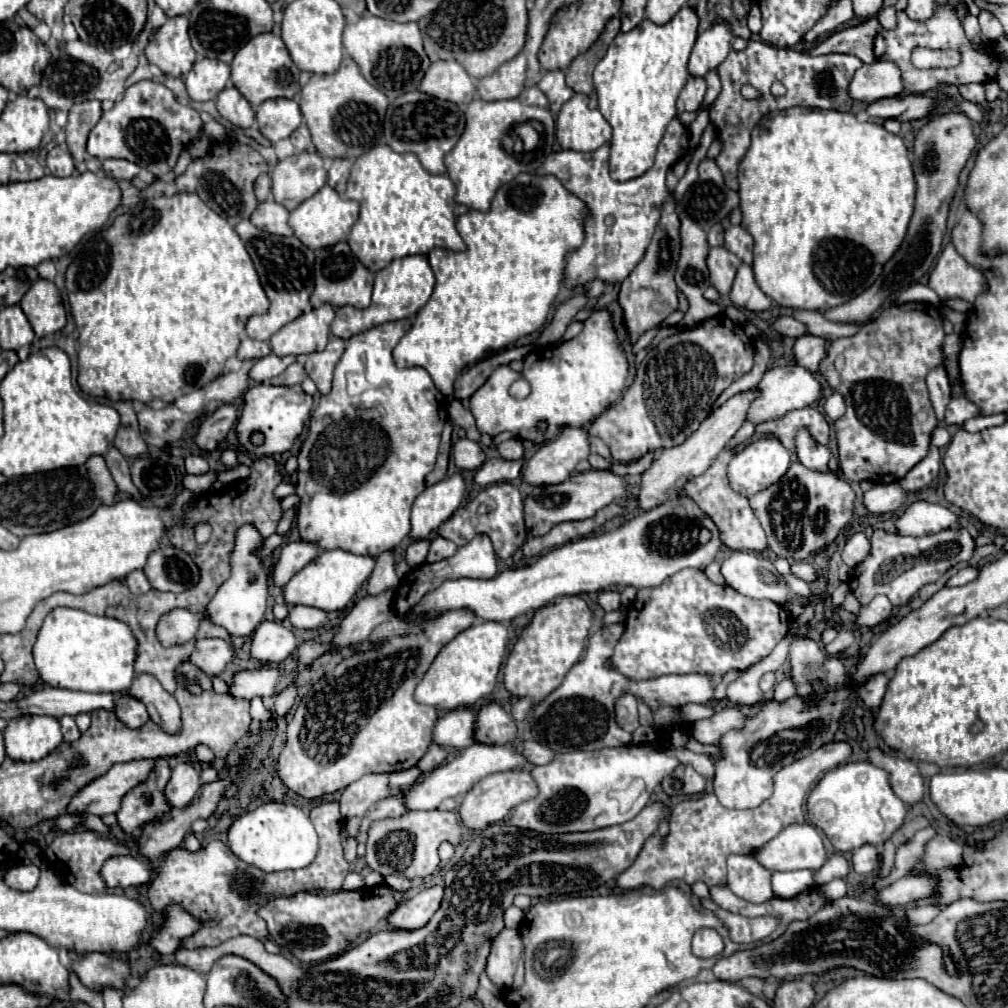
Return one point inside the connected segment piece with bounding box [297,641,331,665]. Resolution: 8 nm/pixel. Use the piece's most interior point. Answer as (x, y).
(308, 651)

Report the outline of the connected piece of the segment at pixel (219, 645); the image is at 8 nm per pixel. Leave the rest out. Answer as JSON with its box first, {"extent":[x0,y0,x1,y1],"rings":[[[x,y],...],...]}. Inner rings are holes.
{"extent":[189,639,233,677],"rings":[[[199,639],[195,645],[195,651],[189,657],[189,663],[199,667],[203,673],[213,677],[215,673],[221,673],[225,665],[231,661],[233,649],[221,641],[221,639]]]}

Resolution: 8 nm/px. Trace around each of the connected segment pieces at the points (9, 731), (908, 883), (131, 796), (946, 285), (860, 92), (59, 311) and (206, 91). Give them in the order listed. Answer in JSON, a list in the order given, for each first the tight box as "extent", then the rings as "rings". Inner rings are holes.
[{"extent":[3,715,63,761],"rings":[[[49,715],[15,717],[9,721],[3,737],[7,755],[19,761],[37,761],[63,741],[59,719]]]},{"extent":[877,873,939,907],"rings":[[[929,873],[921,875],[907,875],[887,889],[881,889],[877,895],[877,901],[887,907],[905,907],[905,905],[917,905],[921,901],[931,901],[937,897],[937,885],[939,879]]]},{"extent":[117,759,171,833],"rings":[[[157,759],[155,769],[147,777],[147,781],[137,785],[123,797],[121,809],[117,811],[117,821],[125,833],[131,833],[145,823],[163,817],[171,809],[163,797],[163,789],[169,777],[171,767],[167,759]]]},{"extent":[929,243,987,303],"rings":[[[949,243],[929,277],[929,287],[941,297],[941,301],[947,297],[959,297],[973,303],[975,297],[987,289],[987,281]]]},{"extent":[849,61,903,103],"rings":[[[873,61],[855,71],[849,95],[857,101],[873,103],[885,97],[899,97],[903,89],[903,75],[893,61]]]},{"extent":[19,279,67,337],"rings":[[[39,279],[25,293],[25,297],[19,305],[21,305],[23,313],[27,315],[37,337],[53,335],[53,333],[61,331],[67,323],[65,307],[61,303],[57,287],[47,279]]]},{"extent":[185,59,231,101],"rings":[[[215,59],[195,61],[193,69],[185,77],[187,93],[193,101],[217,99],[217,95],[225,89],[229,75],[231,75],[231,67],[223,61],[215,61]]]}]

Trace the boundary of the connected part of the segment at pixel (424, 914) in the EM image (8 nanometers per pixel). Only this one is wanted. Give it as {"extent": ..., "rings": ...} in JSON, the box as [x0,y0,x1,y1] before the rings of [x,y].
{"extent":[387,885,443,931],"rings":[[[435,885],[435,887],[423,889],[421,893],[417,893],[409,901],[397,905],[389,913],[389,917],[387,917],[389,929],[393,929],[393,931],[397,931],[397,929],[403,929],[403,931],[421,929],[435,915],[435,911],[441,905],[441,899],[443,899],[443,887]]]}

